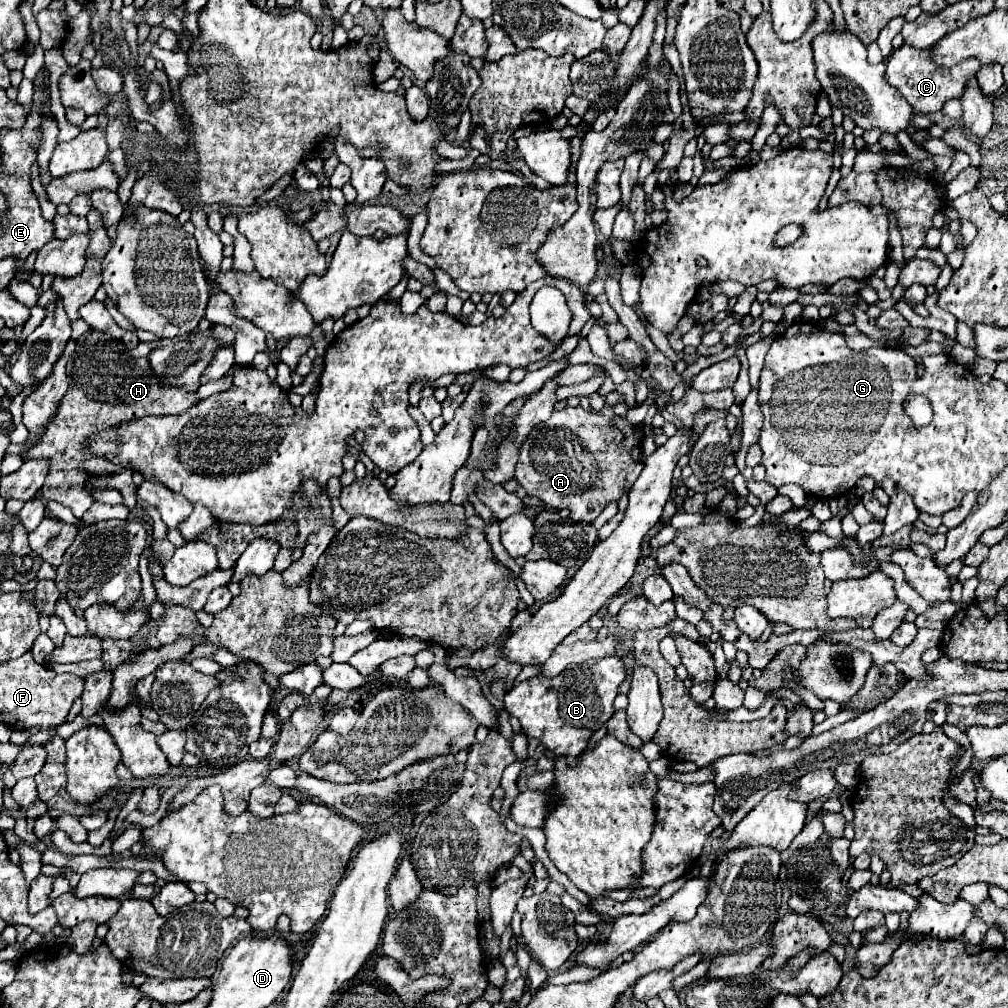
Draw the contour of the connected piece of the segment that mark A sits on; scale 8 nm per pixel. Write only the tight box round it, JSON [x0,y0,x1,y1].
[514,405,644,523]

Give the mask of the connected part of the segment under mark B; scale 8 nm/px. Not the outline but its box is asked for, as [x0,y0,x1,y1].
[504,657,626,757]

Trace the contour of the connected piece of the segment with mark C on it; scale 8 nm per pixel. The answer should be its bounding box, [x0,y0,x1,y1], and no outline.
[886,45,980,113]

